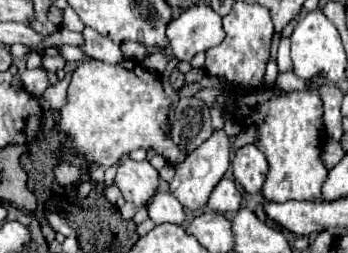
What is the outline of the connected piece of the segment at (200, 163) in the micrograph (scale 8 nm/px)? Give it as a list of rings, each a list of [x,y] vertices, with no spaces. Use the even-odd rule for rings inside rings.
[[[212,129],[212,135],[196,147],[180,165],[176,165],[176,175],[170,181],[170,193],[190,211],[196,211],[208,203],[208,197],[212,189],[218,185],[218,181],[224,177],[228,165],[230,165],[230,139],[224,129]]]

